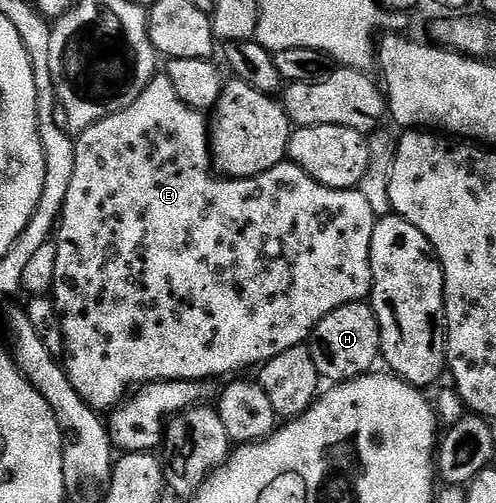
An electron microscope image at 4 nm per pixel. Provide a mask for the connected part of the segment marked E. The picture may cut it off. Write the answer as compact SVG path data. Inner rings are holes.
M158 74L129 106L106 116L104 119L98 120L97 123L94 123L92 127L86 128L75 139L74 176L70 179L70 192L66 192L66 204L64 205L64 211L60 213L58 229L54 235L54 241L57 246L57 263L54 267L54 278L50 294L60 313L60 323L64 333L63 368L68 374L70 384L74 384L74 392L78 392L78 396L82 396L82 400L86 400L86 404L91 410L97 412L111 412L115 410L128 397L133 388L139 388L145 382L169 382L170 380L190 380L191 378L212 380L217 377L215 374L232 374L235 370L242 369L243 366L259 367L274 356L278 356L278 352L286 352L286 348L305 345L312 336L313 328L330 312L334 312L351 302L363 302L372 293L370 236L374 236L374 228L376 227L378 216L370 208L370 203L366 200L366 196L362 196L362 192L358 188L354 190L326 188L322 184L318 184L318 180L314 180L309 174L302 172L302 168L298 168L293 162L287 160L279 162L274 168L270 168L270 172L262 172L256 178L226 178L217 176L212 165L212 152L208 141L209 129L210 126L206 121L205 115L199 110L191 110L186 104L182 104L182 100L178 100L178 92L174 92L173 84L168 76L166 74Z

